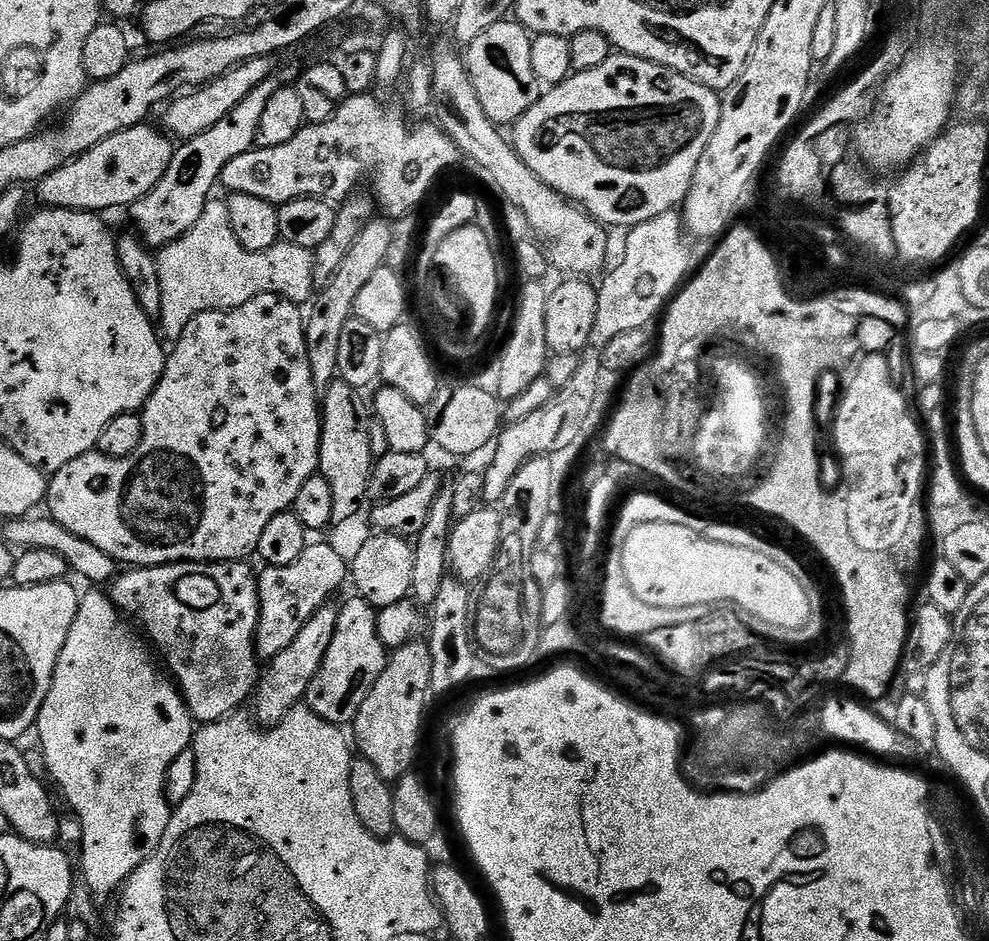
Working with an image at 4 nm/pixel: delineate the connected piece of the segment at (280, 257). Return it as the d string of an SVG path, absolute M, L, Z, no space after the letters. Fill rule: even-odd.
M213 198L202 210L202 218L186 230L182 238L170 242L159 249L156 256L158 266L158 282L162 282L162 314L158 321L159 331L163 339L174 342L190 326L190 322L203 312L218 312L242 306L242 302L250 302L250 298L258 298L258 294L278 294L290 302L301 306L307 305L317 291L314 282L313 249L278 242L270 246L270 250L251 252L234 238L234 230L230 230L230 210L223 199Z

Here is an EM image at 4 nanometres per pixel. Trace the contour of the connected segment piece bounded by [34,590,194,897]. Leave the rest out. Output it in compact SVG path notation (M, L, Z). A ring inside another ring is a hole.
M88 590L80 597L78 614L74 618L74 626L70 626L70 638L66 638L66 646L62 646L62 654L58 658L58 666L54 670L54 678L50 682L50 694L46 694L46 702L42 702L42 710L38 714L34 725L35 731L40 731L40 743L38 749L45 756L45 766L47 775L52 776L54 783L60 787L62 795L68 799L68 804L72 807L72 812L76 815L76 820L80 823L80 864L78 860L78 872L84 875L84 880L88 883L87 891L93 897L108 896L119 893L124 883L154 854L154 850L162 842L162 834L166 834L166 826L170 822L173 809L168 803L164 793L164 783L170 762L178 758L178 754L189 751L194 739L194 721L184 705L184 697L180 695L171 675L159 663L152 664L153 653L149 645L138 635L137 629L122 615L119 608L112 603L111 595L102 593L100 590Z

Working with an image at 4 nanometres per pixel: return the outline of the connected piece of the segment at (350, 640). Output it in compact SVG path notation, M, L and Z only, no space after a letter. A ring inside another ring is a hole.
M361 595L353 597L353 600L339 605L338 626L334 626L330 650L326 650L326 658L322 658L322 666L318 674L314 674L314 682L310 682L306 697L310 711L337 726L351 725L355 721L362 702L366 702L366 694L370 694L374 682L378 682L382 670L386 670L390 655L382 638L378 638L377 609Z

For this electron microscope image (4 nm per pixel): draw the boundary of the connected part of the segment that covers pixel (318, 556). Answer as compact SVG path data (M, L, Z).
M309 543L290 566L265 567L258 576L260 586L260 621L256 627L256 654L261 661L273 660L294 638L314 613L349 579L350 564L332 544Z

